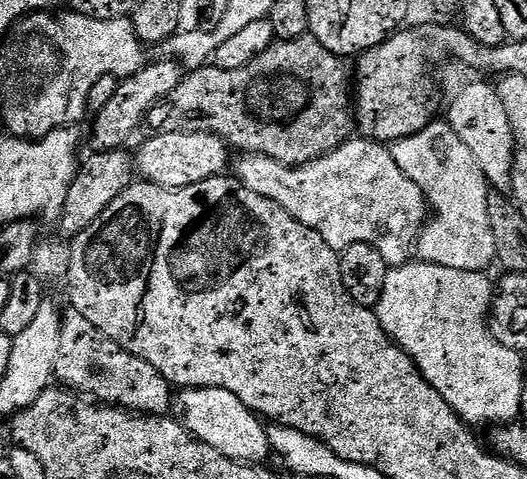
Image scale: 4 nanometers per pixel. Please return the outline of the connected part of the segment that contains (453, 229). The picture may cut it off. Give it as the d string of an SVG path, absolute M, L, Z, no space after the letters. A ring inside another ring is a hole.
M435 121L421 132L393 143L390 153L400 171L421 189L426 204L432 211L432 215L421 227L415 241L415 251L416 254L417 251L419 253L418 258L424 263L466 272L476 273L488 270L487 267L491 263L494 264L497 258L495 235L491 232L486 213L491 187L463 141L444 122Z

